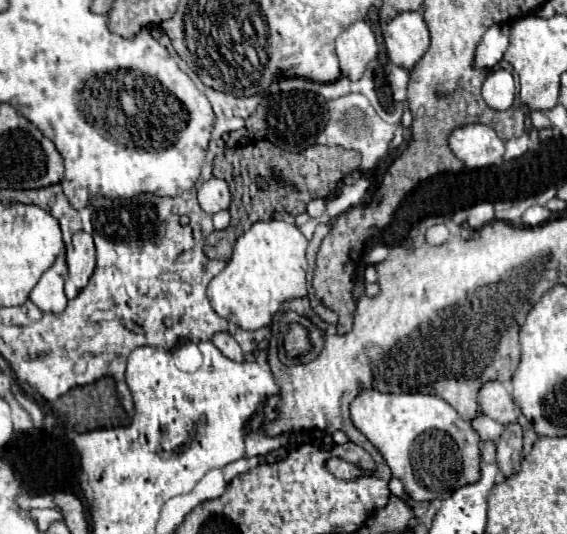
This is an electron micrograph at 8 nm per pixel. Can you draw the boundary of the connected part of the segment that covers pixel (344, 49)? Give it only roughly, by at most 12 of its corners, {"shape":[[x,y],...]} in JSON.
{"shape":[[364,20],[336,38],[340,70],[360,80],[378,56],[376,36]]}

